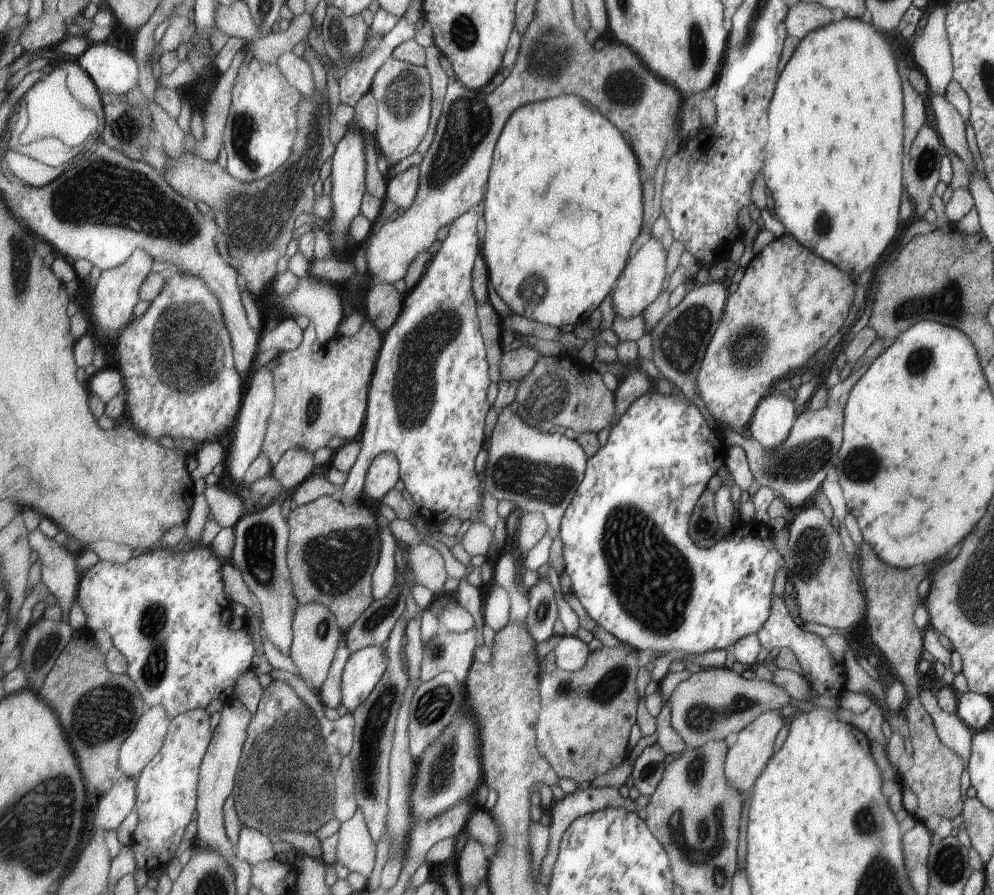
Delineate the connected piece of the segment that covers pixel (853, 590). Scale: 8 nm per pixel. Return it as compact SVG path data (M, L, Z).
M817 507L802 508L801 512L791 520L787 526L788 541L787 546L782 554L785 557L785 569L787 579L795 585L799 603L798 616L802 622L815 622L823 624L829 628L847 628L853 622L861 620L865 614L865 604L863 604L863 594L857 584L857 576L851 570L851 560L843 550L841 540L839 540L838 530L833 530L831 522Z

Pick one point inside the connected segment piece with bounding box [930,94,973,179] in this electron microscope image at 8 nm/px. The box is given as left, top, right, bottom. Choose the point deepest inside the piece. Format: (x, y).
(948, 125)

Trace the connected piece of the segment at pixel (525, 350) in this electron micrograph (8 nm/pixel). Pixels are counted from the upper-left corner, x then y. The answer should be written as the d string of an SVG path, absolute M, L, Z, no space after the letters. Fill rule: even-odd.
M523 344L518 349L506 352L500 360L500 380L520 380L536 368L541 354L531 345Z

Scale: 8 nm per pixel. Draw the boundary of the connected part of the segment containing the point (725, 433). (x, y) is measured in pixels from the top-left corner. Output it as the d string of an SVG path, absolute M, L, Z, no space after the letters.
M839 404L825 405L811 410L806 408L794 418L787 436L776 447L765 449L755 439L744 440L731 430L718 430L719 436L727 447L739 445L746 454L749 470L759 486L767 486L776 496L783 499L787 506L802 506L803 502L816 494L827 470L835 465L837 448L841 442L841 408Z

